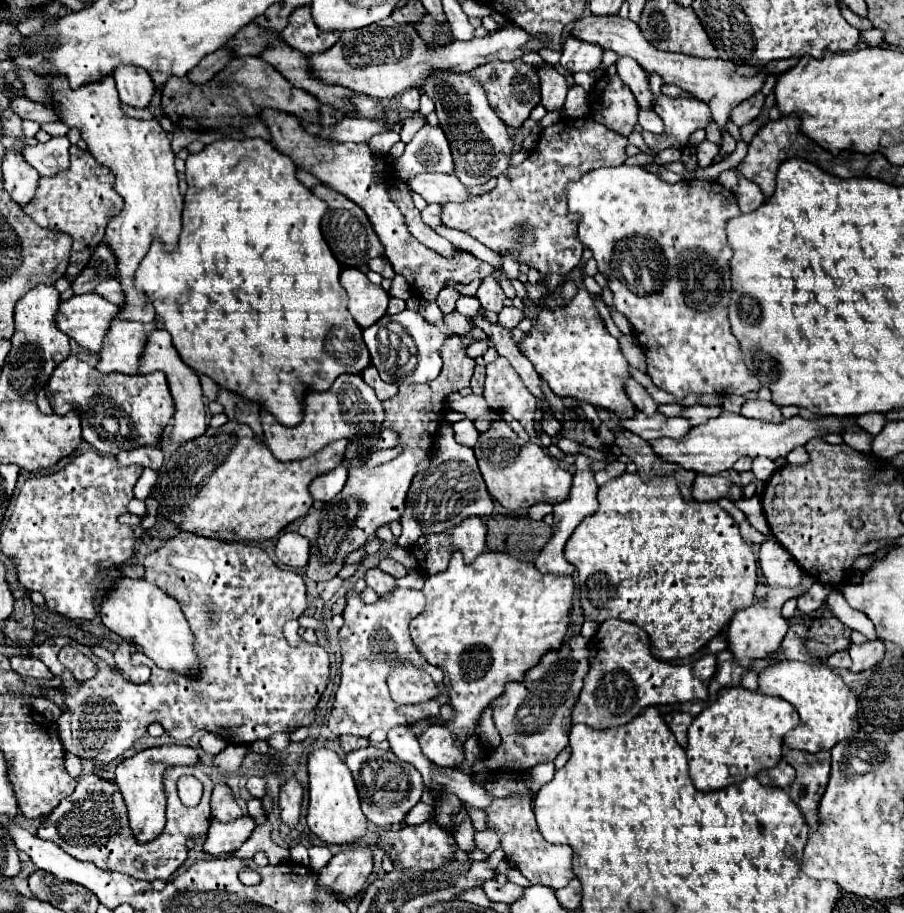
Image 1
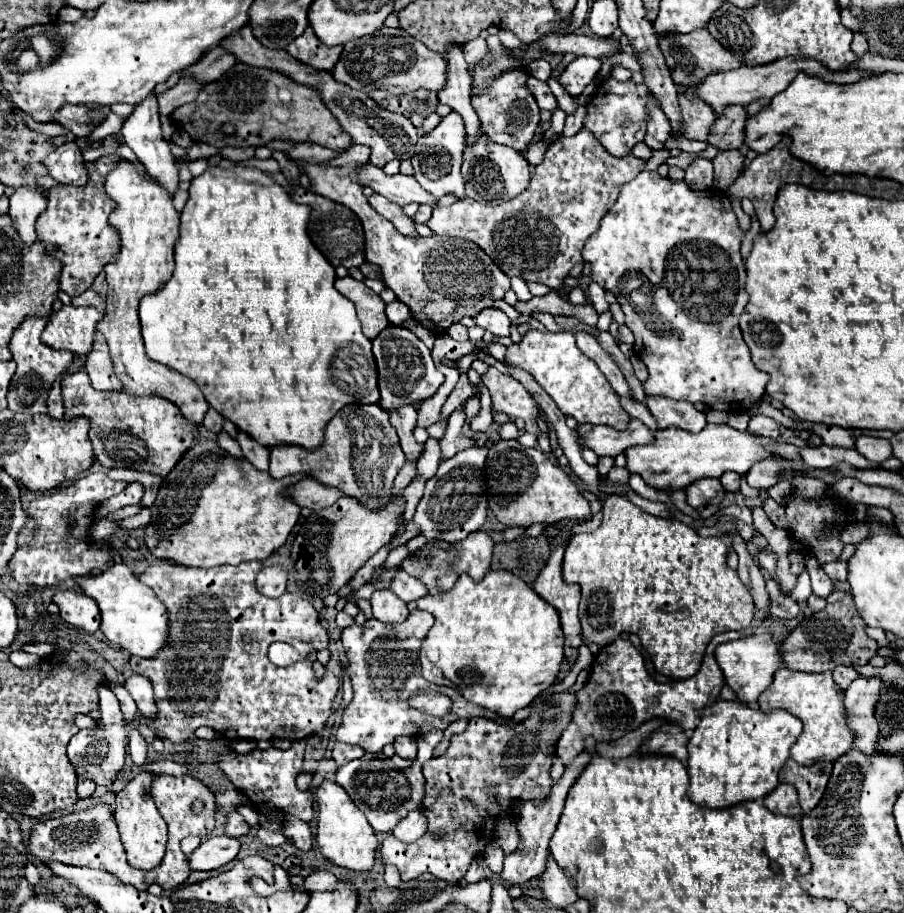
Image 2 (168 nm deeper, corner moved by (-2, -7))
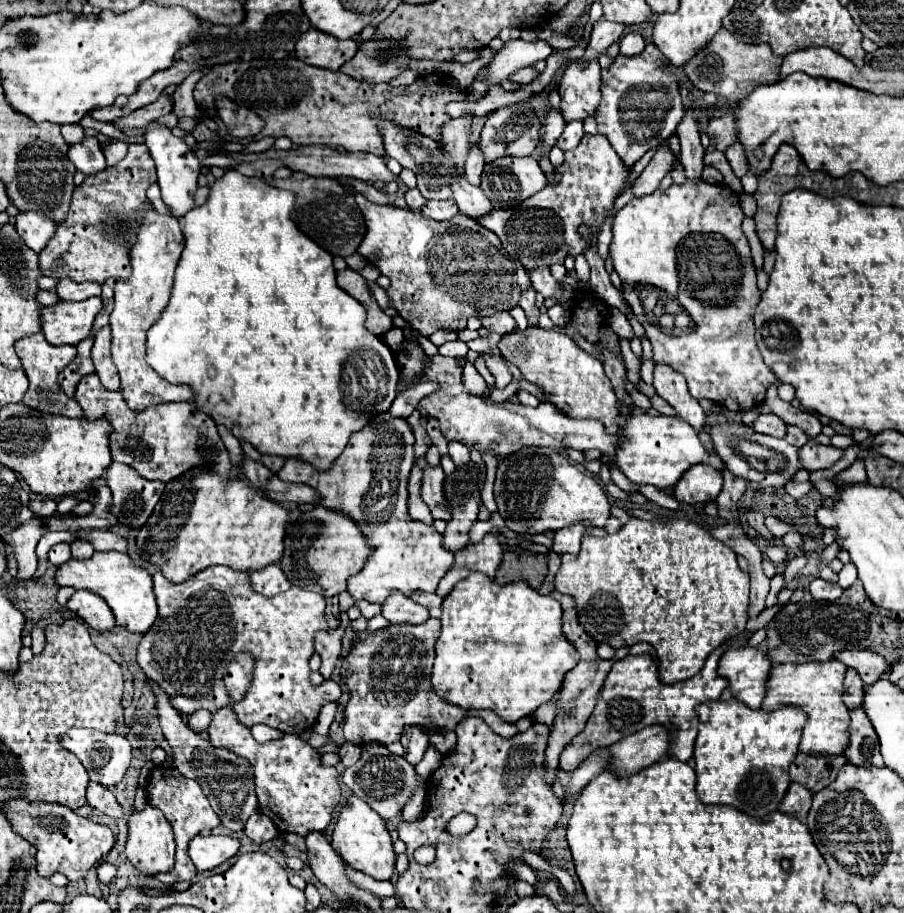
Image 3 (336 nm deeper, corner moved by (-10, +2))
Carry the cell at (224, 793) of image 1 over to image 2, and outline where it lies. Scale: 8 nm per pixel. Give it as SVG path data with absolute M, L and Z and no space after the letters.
M229 812L227 814L227 824L225 824L225 834L233 836L233 838L239 838L247 832L249 832L249 824L241 818L241 814L239 812Z

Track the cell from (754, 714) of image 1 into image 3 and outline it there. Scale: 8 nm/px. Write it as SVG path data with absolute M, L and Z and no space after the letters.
M735 699L701 703L699 707L695 707L695 715L699 719L699 733L695 739L693 759L699 801L703 801L705 805L729 805L757 819L765 819L769 813L775 813L791 785L789 765L795 761L807 715L799 707L783 707L771 713L763 709L749 709Z

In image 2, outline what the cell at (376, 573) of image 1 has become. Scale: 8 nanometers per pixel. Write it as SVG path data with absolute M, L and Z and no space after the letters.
M375 590L371 596L373 616L381 622L403 622L409 614L407 604L399 600L391 590Z

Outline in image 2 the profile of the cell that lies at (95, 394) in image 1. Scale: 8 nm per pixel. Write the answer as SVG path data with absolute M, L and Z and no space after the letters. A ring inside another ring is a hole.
M85 370L63 376L63 406L65 418L85 416L91 422L89 440L93 442L95 458L105 468L133 468L167 476L173 464L195 444L199 426L187 424L179 408L161 396L133 396L127 392L99 392L91 386ZM113 432L113 436L109 436Z

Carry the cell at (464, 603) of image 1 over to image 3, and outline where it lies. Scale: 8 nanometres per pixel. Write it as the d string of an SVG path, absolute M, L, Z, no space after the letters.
M473 573L459 581L453 591L443 599L441 637L435 643L435 665L431 671L431 685L435 693L463 709L491 709L503 721L517 723L521 717L551 701L561 687L567 671L579 663L579 653L565 639L561 631L561 605L553 597L539 595L527 583L497 585L483 573Z

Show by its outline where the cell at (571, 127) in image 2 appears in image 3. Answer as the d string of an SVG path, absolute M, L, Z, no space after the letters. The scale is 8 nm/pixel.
M571 121L567 123L563 135L557 141L557 147L563 151L571 151L575 145L579 145L579 141L583 139L583 123L581 121Z

